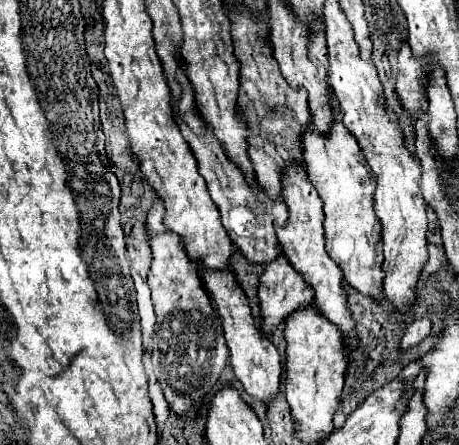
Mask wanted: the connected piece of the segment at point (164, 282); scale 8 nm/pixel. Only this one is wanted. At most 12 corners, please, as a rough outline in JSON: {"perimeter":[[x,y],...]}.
{"perimeter":[[147,214],[157,316],[151,356],[169,408],[217,384],[229,350],[187,256]]}

